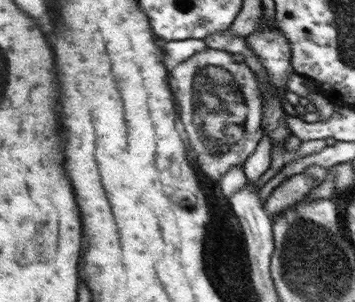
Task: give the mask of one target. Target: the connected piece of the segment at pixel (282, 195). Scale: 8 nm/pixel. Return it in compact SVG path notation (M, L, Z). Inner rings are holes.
M297 174L284 180L269 196L265 205L271 222L275 222L288 206L305 199L317 187L315 177Z

